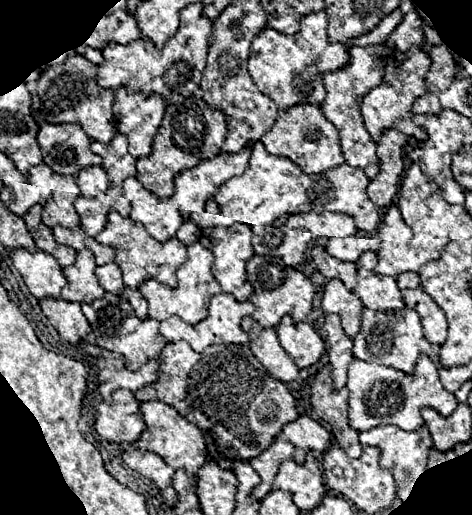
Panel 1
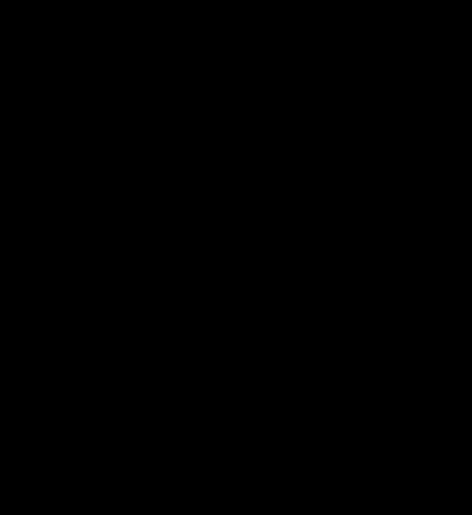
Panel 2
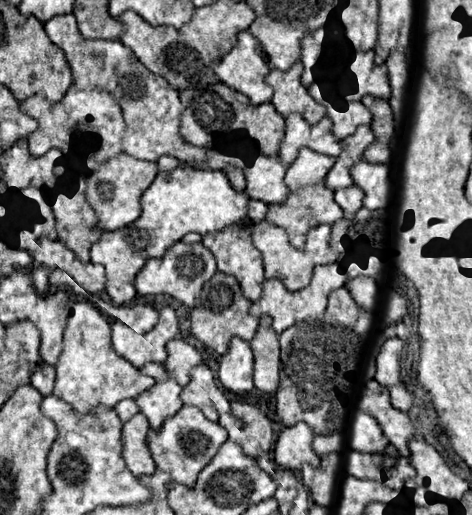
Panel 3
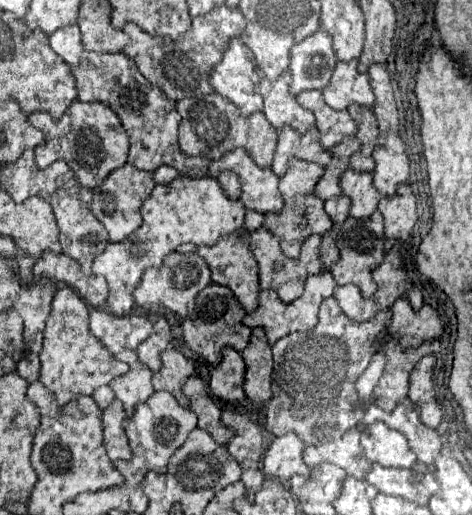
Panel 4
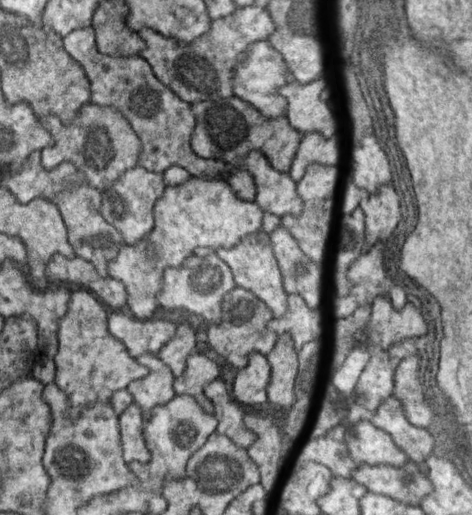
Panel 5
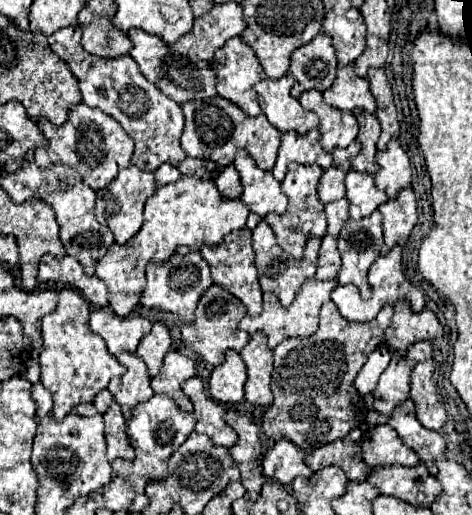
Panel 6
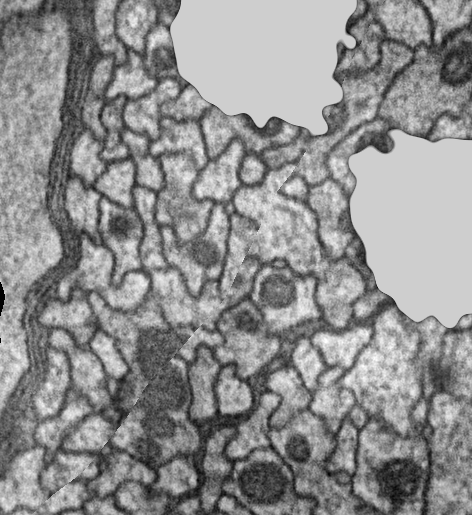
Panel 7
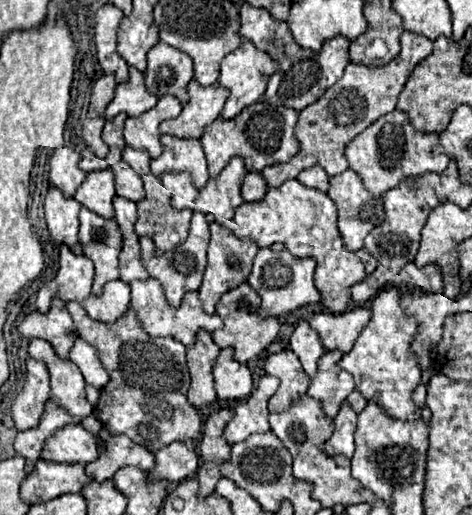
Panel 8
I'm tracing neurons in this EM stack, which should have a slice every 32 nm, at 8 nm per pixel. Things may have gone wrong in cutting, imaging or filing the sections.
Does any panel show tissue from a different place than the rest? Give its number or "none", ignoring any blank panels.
none

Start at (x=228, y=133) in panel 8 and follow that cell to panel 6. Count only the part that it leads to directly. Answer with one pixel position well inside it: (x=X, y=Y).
(x=214, y=129)

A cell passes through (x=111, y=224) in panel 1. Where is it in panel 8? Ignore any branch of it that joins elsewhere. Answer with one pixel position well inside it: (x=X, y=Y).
(x=168, y=228)

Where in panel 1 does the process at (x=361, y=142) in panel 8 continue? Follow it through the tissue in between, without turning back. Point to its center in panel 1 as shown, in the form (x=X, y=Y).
(x=290, y=70)

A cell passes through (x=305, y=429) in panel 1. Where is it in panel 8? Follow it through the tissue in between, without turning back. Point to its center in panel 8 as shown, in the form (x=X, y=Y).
(x=175, y=462)

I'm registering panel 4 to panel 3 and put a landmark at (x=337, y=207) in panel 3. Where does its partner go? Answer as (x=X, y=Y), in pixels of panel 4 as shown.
(x=327, y=216)

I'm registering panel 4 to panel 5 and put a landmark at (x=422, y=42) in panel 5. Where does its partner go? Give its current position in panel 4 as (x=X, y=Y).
(x=451, y=46)

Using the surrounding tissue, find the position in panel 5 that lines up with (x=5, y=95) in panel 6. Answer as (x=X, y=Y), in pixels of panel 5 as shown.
(x=15, y=96)

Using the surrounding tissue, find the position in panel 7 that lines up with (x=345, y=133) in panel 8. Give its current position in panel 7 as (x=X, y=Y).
(x=324, y=142)

